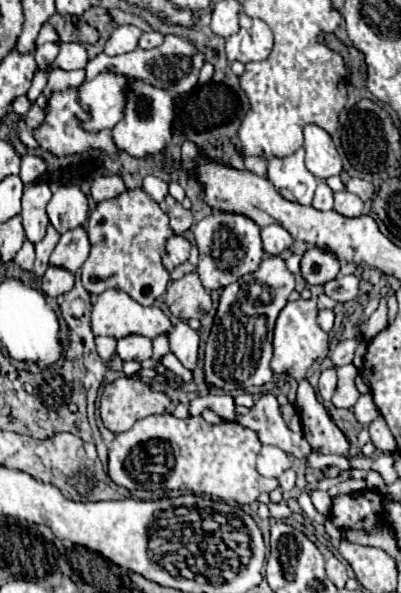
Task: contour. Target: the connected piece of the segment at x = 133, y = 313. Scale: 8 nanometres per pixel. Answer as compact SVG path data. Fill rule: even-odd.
M105 290L105 294L99 294L95 298L95 304L91 310L91 328L93 328L95 336L111 336L111 338L119 340L129 334L139 334L139 336L147 336L153 340L155 336L169 334L173 324L157 306L141 306L141 304L133 302L121 290Z

